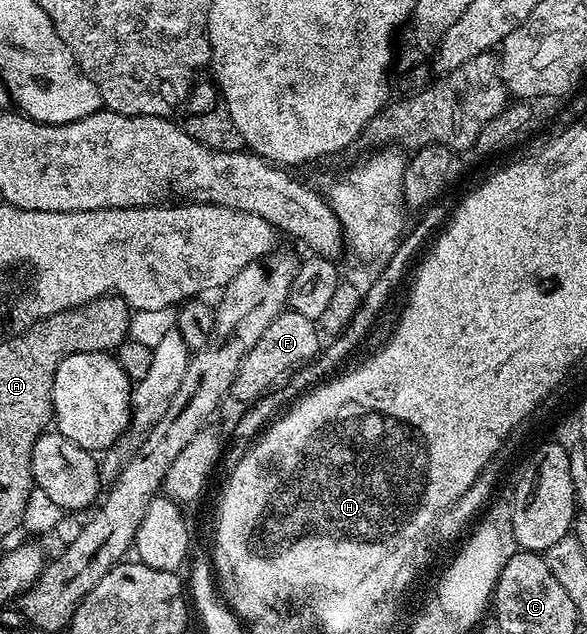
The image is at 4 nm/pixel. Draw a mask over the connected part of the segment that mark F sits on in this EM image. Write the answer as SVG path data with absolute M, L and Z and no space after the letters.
M284 309L283 313L275 317L273 324L265 328L265 336L261 336L261 340L253 344L245 360L241 360L231 385L230 397L245 402L244 404L252 404L270 395L274 386L282 387L290 380L295 370L301 369L319 354L319 338L321 339L320 331L312 319L301 316L301 312L296 310Z

